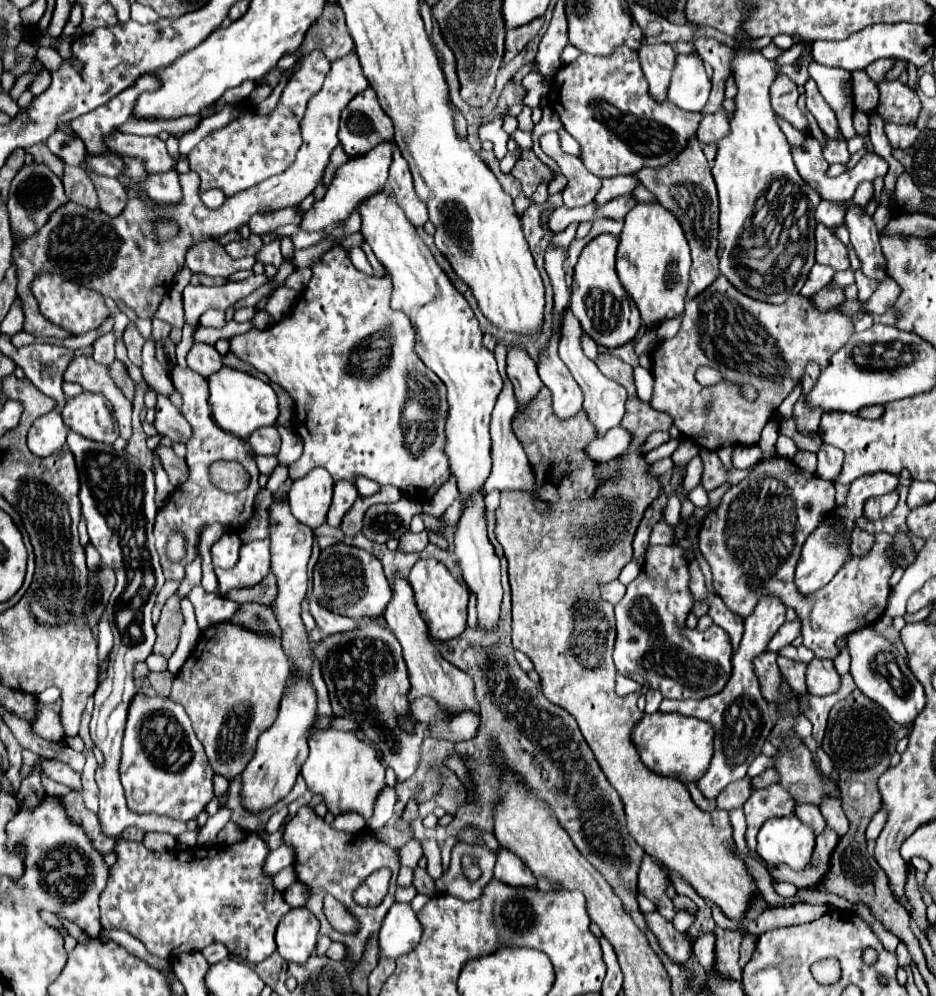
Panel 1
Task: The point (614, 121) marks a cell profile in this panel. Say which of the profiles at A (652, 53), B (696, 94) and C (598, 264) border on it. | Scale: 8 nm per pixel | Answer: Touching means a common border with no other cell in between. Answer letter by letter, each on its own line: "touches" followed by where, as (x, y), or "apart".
A: touches (647, 80)
B: touches (681, 107)
C: apart

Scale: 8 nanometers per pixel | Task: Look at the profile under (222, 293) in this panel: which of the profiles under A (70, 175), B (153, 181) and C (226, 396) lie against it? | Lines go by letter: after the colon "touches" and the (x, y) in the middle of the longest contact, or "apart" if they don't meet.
A: apart
B: apart
C: apart

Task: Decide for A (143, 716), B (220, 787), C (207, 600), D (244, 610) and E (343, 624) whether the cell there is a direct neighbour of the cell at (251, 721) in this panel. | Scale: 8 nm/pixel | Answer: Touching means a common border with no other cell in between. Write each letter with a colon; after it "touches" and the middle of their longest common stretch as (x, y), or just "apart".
A: touches (194, 732)
B: touches (223, 777)
C: touches (213, 624)
D: touches (253, 630)
E: apart

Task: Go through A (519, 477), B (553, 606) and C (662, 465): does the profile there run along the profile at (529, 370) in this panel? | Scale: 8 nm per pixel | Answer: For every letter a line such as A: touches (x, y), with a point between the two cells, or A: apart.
A: touches (514, 392)
B: touches (531, 400)
C: apart

